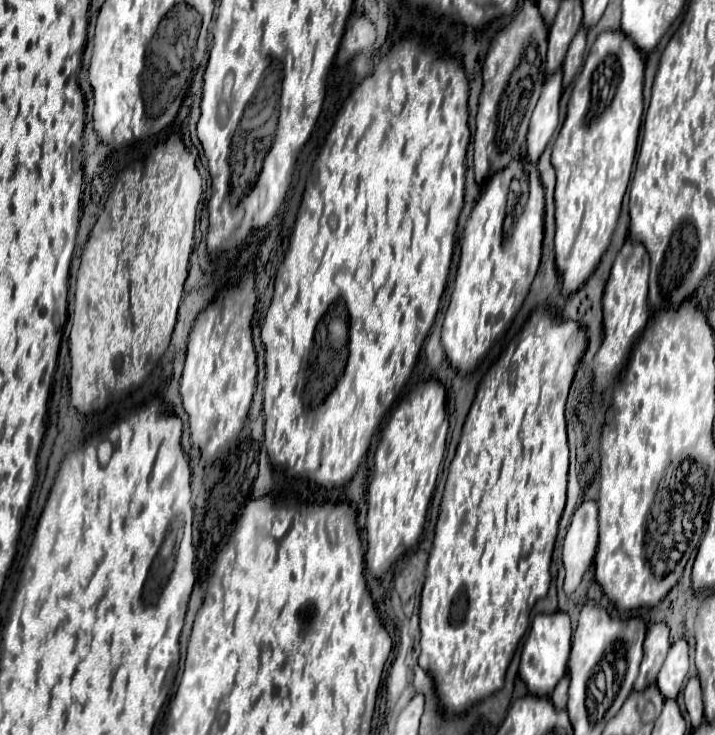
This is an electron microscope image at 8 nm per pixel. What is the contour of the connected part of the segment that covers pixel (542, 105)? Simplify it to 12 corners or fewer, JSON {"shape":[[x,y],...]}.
{"shape":[[561,71],[541,91],[527,133],[527,159],[537,163],[559,125]]}

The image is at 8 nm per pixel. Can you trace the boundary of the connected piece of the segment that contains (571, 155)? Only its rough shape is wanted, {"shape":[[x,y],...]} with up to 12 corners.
{"shape":[[601,33],[553,147],[563,295],[619,221],[643,53]]}

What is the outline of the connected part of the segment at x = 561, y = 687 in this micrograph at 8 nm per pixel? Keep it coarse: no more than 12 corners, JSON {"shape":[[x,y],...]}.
{"shape":[[565,675],[551,695],[557,711],[567,707],[569,677]]}

